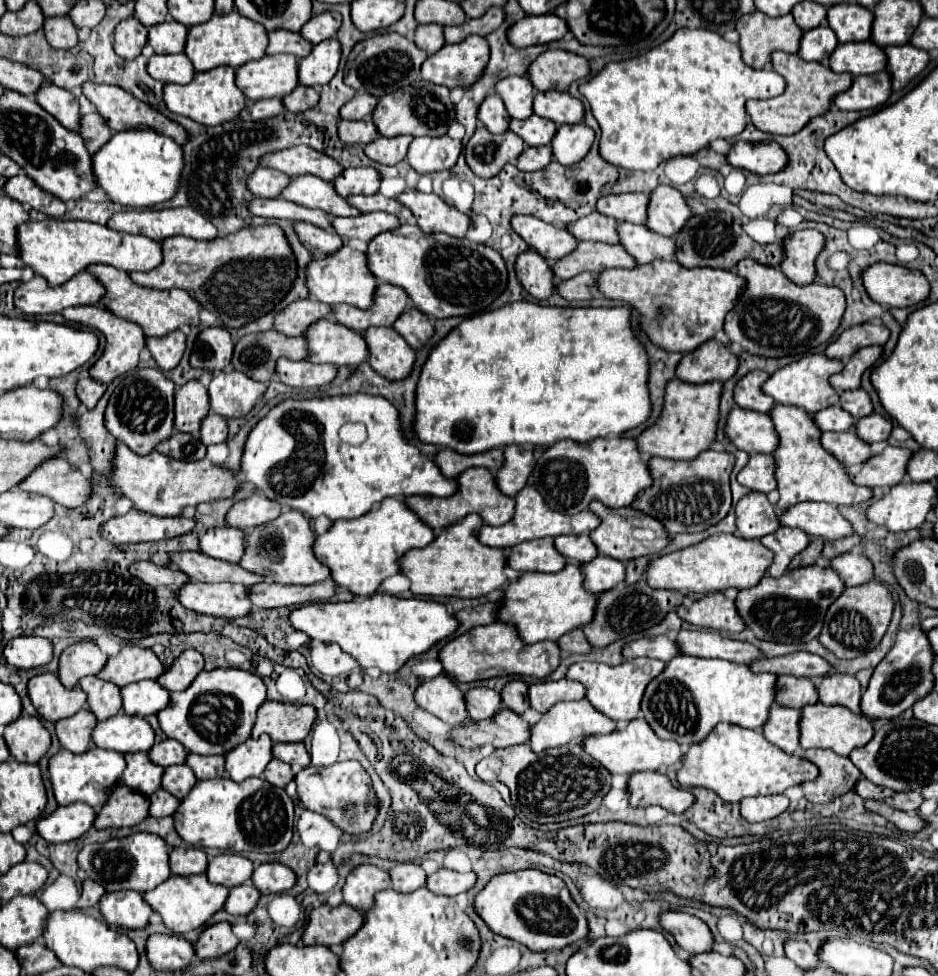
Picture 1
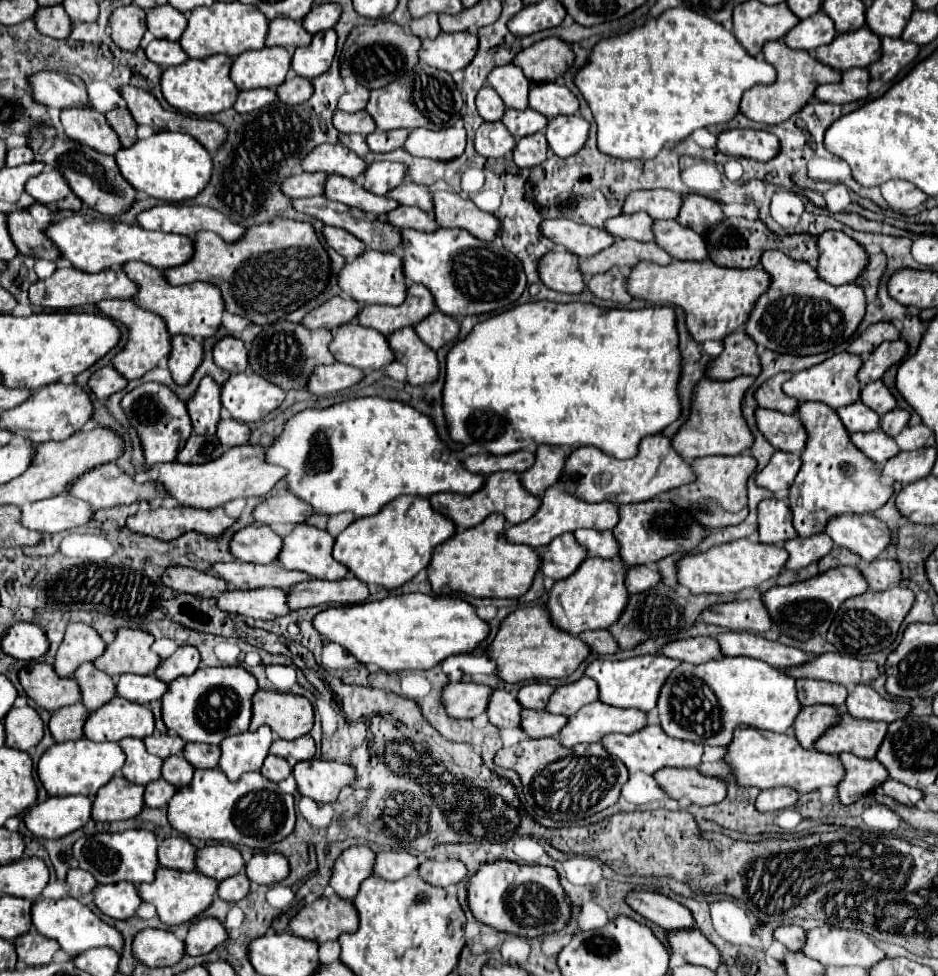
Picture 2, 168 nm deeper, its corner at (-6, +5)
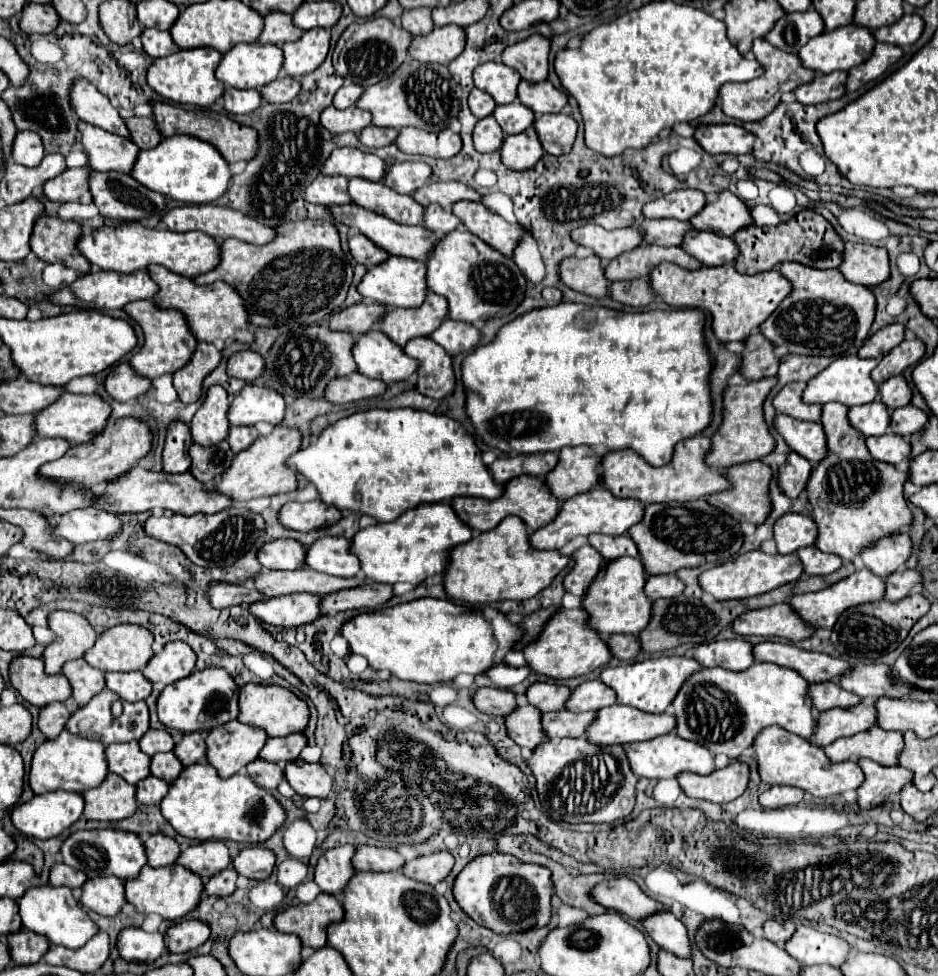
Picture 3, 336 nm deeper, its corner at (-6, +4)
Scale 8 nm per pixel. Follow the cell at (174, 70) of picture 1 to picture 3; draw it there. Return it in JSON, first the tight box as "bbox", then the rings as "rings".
{"bbox":[140,30,180,58],"rings":[[[144,30],[140,34],[140,40],[142,40],[142,48],[148,56],[152,58],[162,58],[162,56],[168,56],[168,54],[174,54],[178,52],[180,48],[174,44],[170,32],[162,32],[162,30]]]}

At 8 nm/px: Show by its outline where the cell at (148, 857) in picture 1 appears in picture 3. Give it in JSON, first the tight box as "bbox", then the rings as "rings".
{"bbox":[60,828,146,880],"rings":[[[106,828],[106,830],[78,830],[64,840],[60,852],[62,852],[64,864],[86,872],[86,876],[90,876],[90,878],[116,876],[120,880],[132,880],[132,878],[138,876],[138,872],[146,864],[146,850],[144,850],[140,838],[132,832],[112,830],[112,828]]]}

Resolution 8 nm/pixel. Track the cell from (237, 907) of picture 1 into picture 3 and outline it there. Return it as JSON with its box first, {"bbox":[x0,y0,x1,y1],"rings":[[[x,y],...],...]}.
{"bbox":[204,866,236,898],"rings":[[[230,866],[230,868],[224,868],[224,872],[218,872],[218,876],[212,876],[206,884],[204,884],[204,892],[208,896],[218,896],[218,898],[224,898],[224,896],[230,896],[234,890],[236,890],[236,870]]]}

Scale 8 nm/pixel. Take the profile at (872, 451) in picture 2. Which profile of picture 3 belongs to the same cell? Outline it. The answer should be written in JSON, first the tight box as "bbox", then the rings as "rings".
{"bbox":[866,432,912,464],"rings":[[[886,432],[884,436],[870,436],[866,444],[870,454],[876,460],[888,462],[888,464],[900,464],[902,460],[908,460],[912,452],[910,442],[906,442],[902,436],[894,432]]]}

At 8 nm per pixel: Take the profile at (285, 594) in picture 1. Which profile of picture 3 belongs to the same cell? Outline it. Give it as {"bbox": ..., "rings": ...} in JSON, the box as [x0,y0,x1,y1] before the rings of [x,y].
{"bbox":[322,584,394,614],"rings":[[[366,584],[362,588],[350,588],[342,592],[328,594],[322,600],[322,612],[334,614],[344,610],[372,610],[386,604],[394,596],[390,584]]]}

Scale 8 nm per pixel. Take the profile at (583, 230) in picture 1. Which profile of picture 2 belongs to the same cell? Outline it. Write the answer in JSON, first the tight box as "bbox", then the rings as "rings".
{"bbox":[604,213,652,241],"rings":[[[632,213],[632,215],[618,215],[610,217],[604,223],[604,229],[614,235],[616,239],[634,239],[634,241],[652,241],[652,219],[646,213]]]}

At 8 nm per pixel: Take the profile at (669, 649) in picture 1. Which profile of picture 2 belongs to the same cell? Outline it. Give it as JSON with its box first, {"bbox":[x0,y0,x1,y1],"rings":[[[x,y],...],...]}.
{"bbox":[658,637,722,663],"rings":[[[688,637],[688,639],[676,639],[658,649],[658,653],[686,661],[686,663],[704,663],[710,659],[722,657],[720,647],[714,637]]]}

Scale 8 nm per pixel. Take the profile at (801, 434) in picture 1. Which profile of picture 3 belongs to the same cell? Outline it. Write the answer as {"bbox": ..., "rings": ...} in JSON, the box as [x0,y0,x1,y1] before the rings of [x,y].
{"bbox":[808,402,912,562],"rings":[[[830,402],[824,404],[824,412],[822,412],[822,426],[828,438],[828,458],[824,458],[820,464],[814,466],[812,476],[808,480],[808,500],[810,506],[814,508],[812,518],[818,524],[818,540],[816,546],[822,552],[830,552],[840,556],[846,562],[856,560],[856,556],[860,556],[860,552],[868,546],[874,546],[882,536],[894,536],[904,532],[910,524],[912,524],[912,512],[906,504],[904,498],[904,484],[908,482],[908,472],[900,472],[896,470],[892,464],[884,464],[884,462],[874,462],[874,458],[870,456],[868,448],[866,448],[866,438],[862,436],[862,432],[858,432],[850,420],[848,420],[848,408],[844,404],[838,402]]]}

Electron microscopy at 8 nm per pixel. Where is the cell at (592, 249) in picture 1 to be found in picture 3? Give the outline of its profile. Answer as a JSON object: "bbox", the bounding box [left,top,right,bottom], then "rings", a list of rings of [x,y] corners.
{"bbox":[606,244,702,282],"rings":[[[642,244],[634,248],[632,252],[626,252],[612,262],[606,264],[606,278],[610,282],[616,280],[634,280],[634,278],[648,278],[650,272],[662,264],[662,262],[674,262],[688,270],[702,268],[702,262],[686,254],[682,248],[664,248],[664,246],[650,246]]]}

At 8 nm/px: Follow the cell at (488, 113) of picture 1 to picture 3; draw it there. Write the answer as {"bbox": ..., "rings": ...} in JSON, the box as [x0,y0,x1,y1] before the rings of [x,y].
{"bbox":[468,88,496,118],"rings":[[[474,88],[474,90],[470,92],[470,96],[468,96],[468,106],[470,106],[470,110],[472,110],[472,114],[474,114],[476,118],[486,118],[486,116],[490,116],[490,114],[494,112],[494,108],[496,108],[492,96],[486,94],[486,92],[482,92],[482,90],[478,90],[478,88]]]}

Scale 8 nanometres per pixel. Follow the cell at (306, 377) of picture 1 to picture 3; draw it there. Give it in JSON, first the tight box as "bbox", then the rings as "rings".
{"bbox":[324,372,388,404],"rings":[[[352,372],[350,376],[334,378],[328,384],[324,396],[332,404],[348,404],[348,402],[358,402],[358,400],[380,396],[386,392],[386,388],[388,386],[382,380],[374,380],[360,372]]]}

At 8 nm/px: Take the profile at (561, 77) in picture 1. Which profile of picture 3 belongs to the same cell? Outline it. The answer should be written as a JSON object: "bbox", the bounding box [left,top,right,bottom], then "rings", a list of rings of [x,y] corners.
{"bbox":[502,34,550,82],"rings":[[[532,34],[522,42],[504,48],[502,62],[514,68],[528,82],[542,82],[548,76],[550,42],[540,34]]]}

